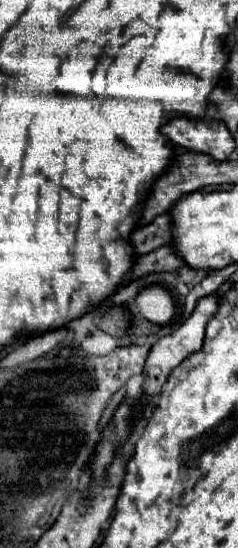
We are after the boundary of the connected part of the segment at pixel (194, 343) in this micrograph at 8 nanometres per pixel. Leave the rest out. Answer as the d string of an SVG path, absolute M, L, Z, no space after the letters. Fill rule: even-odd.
M205 296L203 300L199 300L193 314L185 320L185 324L177 332L173 332L173 336L171 334L163 336L153 344L145 366L147 368L159 366L163 372L171 372L189 354L197 352L203 346L205 326L215 314L215 308L217 308L215 296Z

